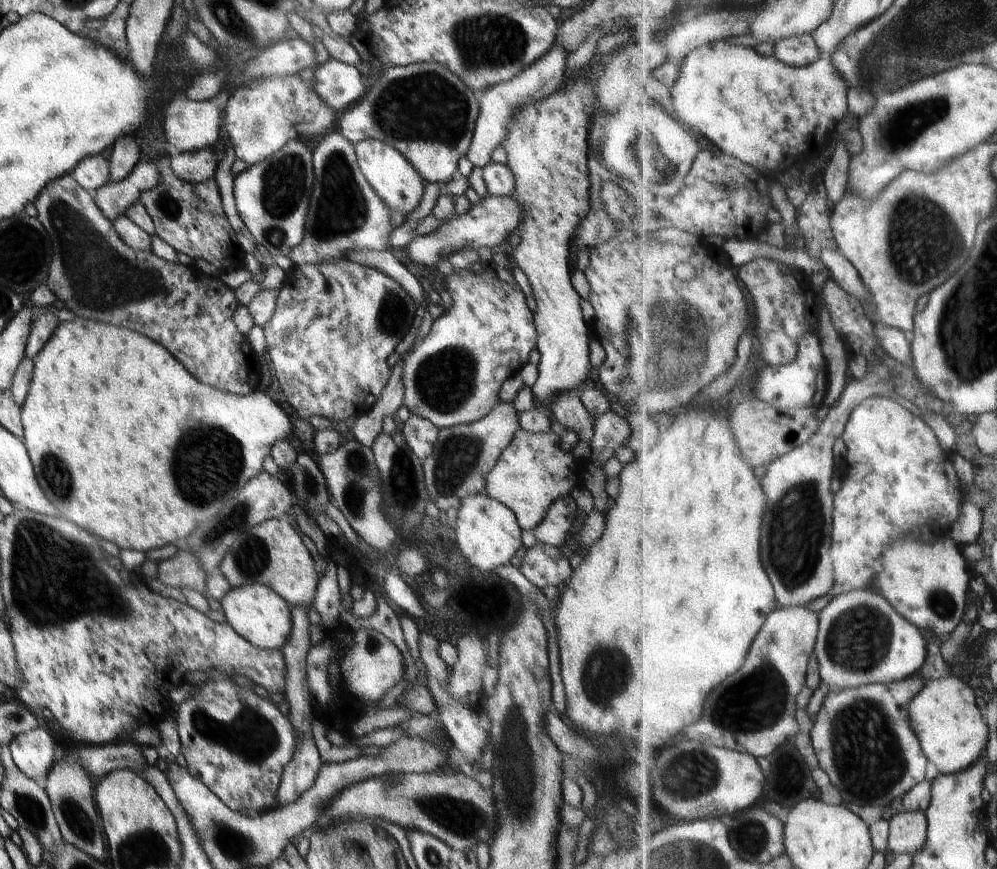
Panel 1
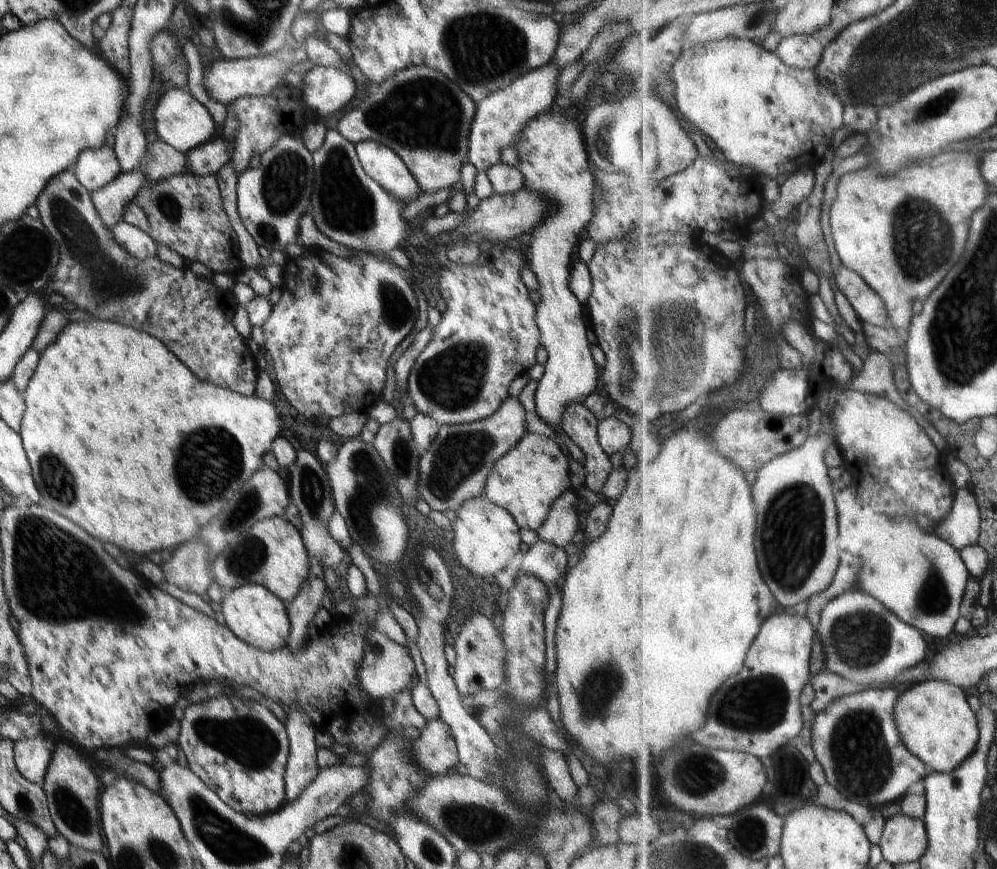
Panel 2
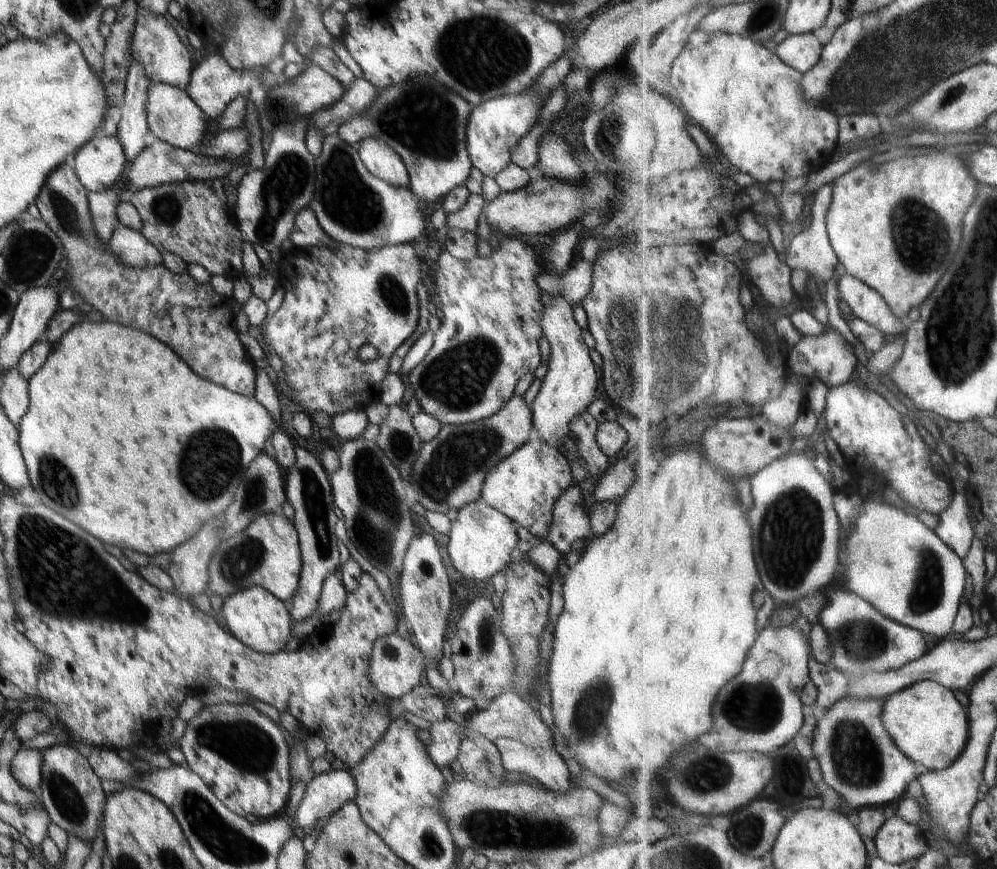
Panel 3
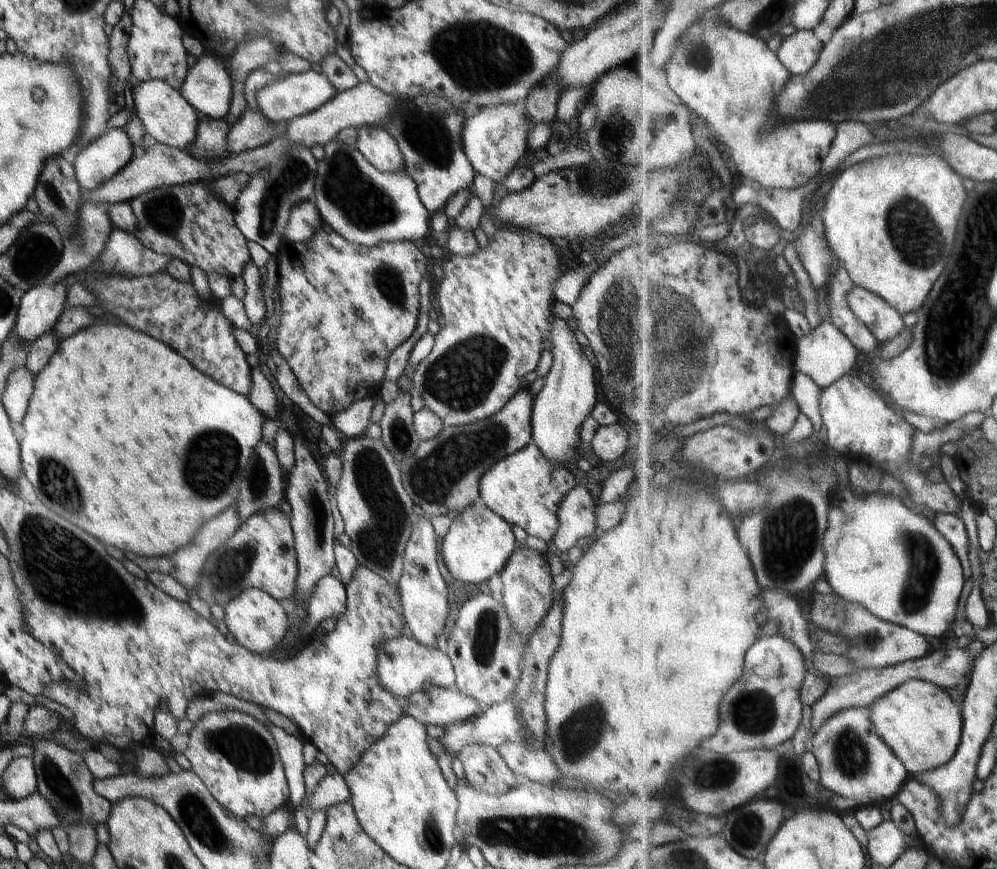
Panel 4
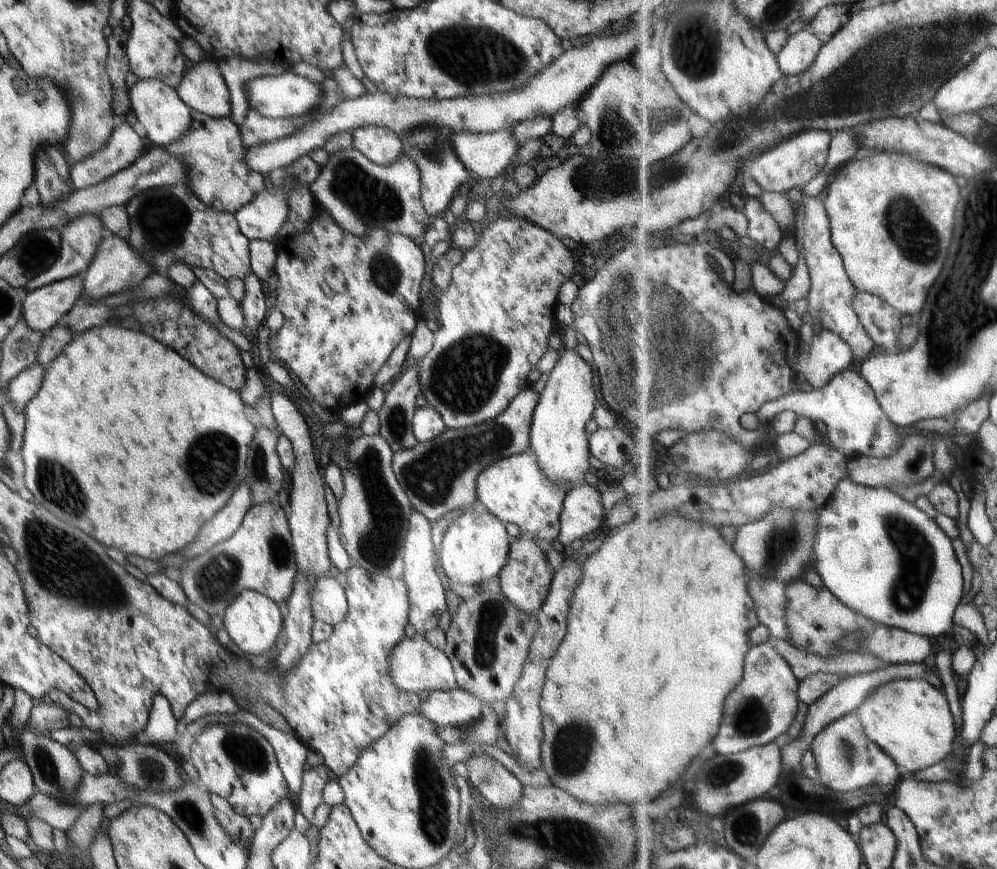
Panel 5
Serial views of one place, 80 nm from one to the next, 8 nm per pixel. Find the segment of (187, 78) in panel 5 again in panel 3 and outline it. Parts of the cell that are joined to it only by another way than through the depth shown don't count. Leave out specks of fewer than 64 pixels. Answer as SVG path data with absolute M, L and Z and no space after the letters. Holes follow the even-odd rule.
M204 54L204 57L191 70L190 80L185 86L186 94L192 99L194 104L200 107L208 119L219 121L223 110L237 96L244 96L247 100L252 100L259 111L267 110L267 94L268 87L260 83L259 72L264 71L263 68L253 70L234 71L227 63L227 60L220 54Z

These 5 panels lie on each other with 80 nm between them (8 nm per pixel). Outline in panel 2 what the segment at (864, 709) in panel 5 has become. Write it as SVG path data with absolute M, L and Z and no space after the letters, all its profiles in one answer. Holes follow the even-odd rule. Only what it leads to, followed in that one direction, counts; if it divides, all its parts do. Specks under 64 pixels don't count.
M924 681L902 690L896 722L907 747L938 773L954 772L975 753L981 728L961 686L946 681Z

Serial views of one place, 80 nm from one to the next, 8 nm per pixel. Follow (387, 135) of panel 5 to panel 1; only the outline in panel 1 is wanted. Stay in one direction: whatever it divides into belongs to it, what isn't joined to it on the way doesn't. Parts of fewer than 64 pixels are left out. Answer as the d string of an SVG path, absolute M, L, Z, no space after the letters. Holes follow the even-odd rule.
M366 139L353 144L357 161L373 190L390 208L391 211L400 210L407 216L420 204L424 196L425 182L418 171L410 164L407 158L402 156L395 148L376 139Z

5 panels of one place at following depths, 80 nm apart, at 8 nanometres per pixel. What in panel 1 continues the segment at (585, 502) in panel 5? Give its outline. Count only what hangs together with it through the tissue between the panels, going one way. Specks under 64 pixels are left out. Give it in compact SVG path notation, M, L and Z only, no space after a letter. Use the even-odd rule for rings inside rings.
M569 494L554 499L544 518L533 528L532 534L537 542L558 548L564 546L578 509L576 501Z

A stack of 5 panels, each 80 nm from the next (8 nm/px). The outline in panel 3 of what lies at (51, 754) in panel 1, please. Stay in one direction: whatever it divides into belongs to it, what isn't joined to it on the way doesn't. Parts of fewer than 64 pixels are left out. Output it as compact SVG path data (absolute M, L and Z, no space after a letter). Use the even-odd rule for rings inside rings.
M20 749L9 764L9 771L25 789L38 791L41 785L41 766L41 750Z

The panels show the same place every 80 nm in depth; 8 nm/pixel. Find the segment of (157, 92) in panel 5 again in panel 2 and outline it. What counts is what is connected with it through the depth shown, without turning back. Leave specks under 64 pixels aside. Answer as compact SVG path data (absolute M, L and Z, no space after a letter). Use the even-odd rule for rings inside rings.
M167 86L167 91L158 99L153 112L153 124L157 136L162 141L183 153L206 144L214 138L214 128L218 128L210 111L204 105L190 95L188 90L174 86Z

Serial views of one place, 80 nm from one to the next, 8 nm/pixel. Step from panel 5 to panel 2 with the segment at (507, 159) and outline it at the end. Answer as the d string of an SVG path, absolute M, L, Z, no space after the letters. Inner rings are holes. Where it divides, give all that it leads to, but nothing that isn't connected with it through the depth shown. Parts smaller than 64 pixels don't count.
M550 62L515 78L506 88L491 92L480 99L475 104L475 113L469 128L466 161L471 162L477 170L485 171L502 163L500 160L502 150L511 146L519 138L524 127L532 119L551 109L558 92L555 82L559 72Z

